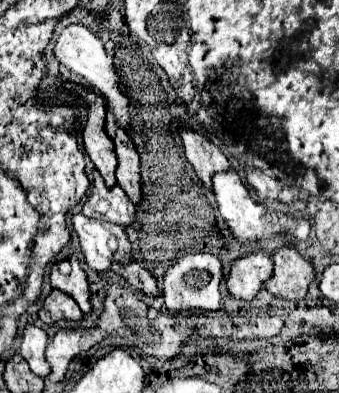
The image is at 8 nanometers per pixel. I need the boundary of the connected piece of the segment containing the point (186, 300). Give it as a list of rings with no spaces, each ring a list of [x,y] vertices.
[[[192,252],[180,258],[164,276],[164,298],[166,306],[172,312],[190,312],[190,310],[220,310],[220,282],[222,282],[222,264],[210,252]]]

